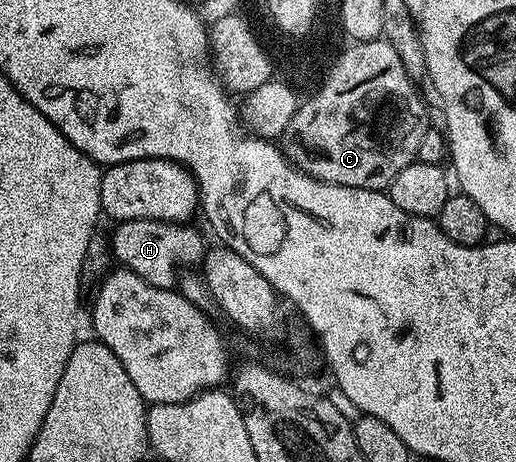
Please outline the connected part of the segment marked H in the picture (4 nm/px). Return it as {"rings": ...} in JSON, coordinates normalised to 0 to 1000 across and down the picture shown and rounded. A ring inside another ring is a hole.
{"rings":[[[258,472],[229,481],[211,509],[217,558],[231,578],[264,589],[271,606],[304,628],[335,628],[345,602],[345,576],[390,569],[401,539],[391,526],[391,506],[368,485],[310,481],[304,472]]]}

